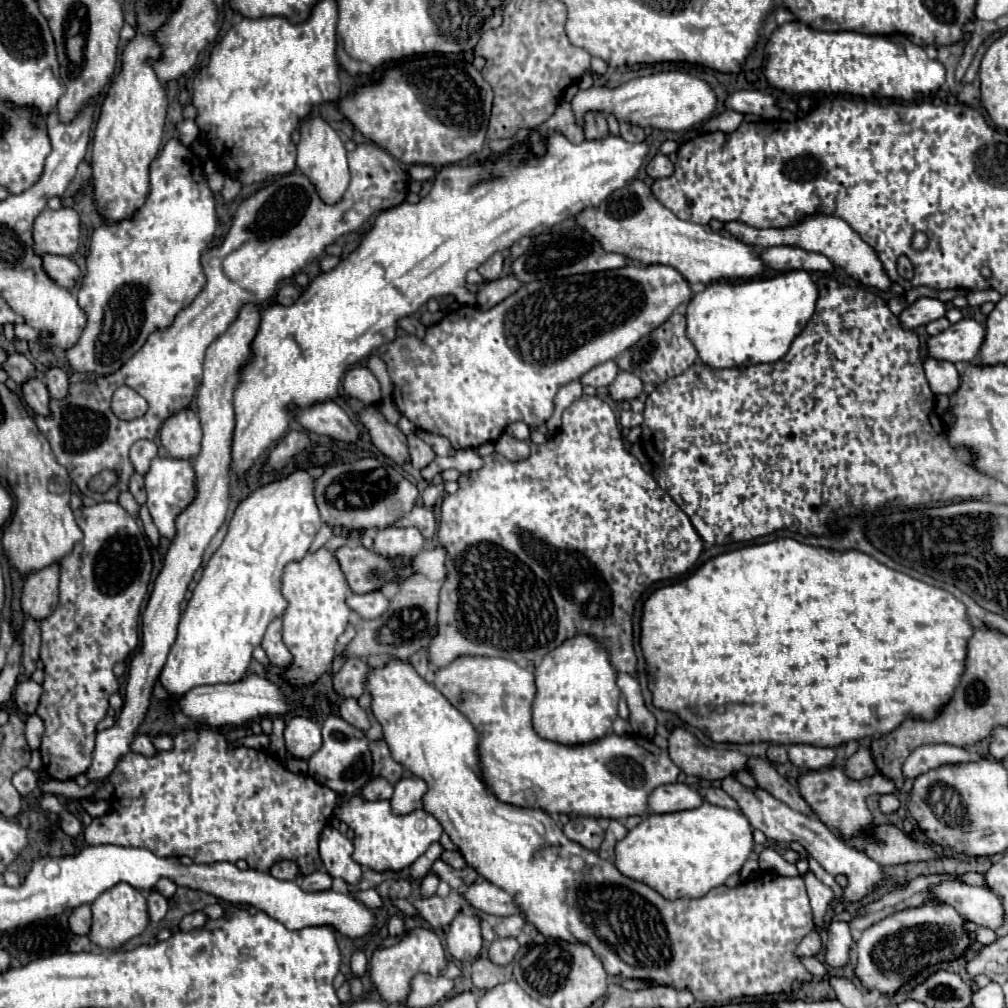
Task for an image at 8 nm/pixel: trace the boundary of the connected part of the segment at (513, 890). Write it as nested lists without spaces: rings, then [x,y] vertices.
[[[392,659],[384,669],[372,669],[368,689],[372,693],[372,713],[384,729],[384,741],[388,743],[392,757],[428,785],[424,811],[432,813],[440,821],[444,831],[464,855],[466,863],[474,867],[478,875],[510,893],[526,921],[546,937],[590,945],[608,975],[688,989],[694,999],[702,1003],[724,1005],[738,997],[784,995],[794,991],[794,981],[800,981],[802,985],[812,981],[812,973],[802,965],[800,957],[794,955],[800,941],[814,929],[812,909],[802,877],[782,877],[776,873],[770,873],[768,877],[768,873],[760,873],[758,877],[736,887],[720,885],[710,889],[698,899],[684,897],[668,901],[652,887],[624,877],[612,861],[600,859],[598,855],[594,855],[592,861],[592,851],[564,841],[566,837],[554,821],[548,821],[550,817],[546,811],[524,809],[498,801],[480,775],[478,731],[448,703],[440,691],[436,691],[436,687],[428,685],[408,661]]]

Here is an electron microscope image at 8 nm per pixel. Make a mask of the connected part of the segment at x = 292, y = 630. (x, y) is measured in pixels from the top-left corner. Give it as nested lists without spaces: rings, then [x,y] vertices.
[[[320,547],[318,551],[306,553],[300,561],[290,561],[282,573],[282,595],[288,607],[282,615],[282,639],[294,655],[292,665],[286,669],[286,679],[292,685],[314,683],[334,661],[336,639],[348,625],[350,609],[346,605],[348,583],[336,561],[334,551]]]

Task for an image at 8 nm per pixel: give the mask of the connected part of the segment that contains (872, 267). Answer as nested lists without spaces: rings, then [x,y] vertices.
[[[814,215],[814,217],[806,217],[802,223],[798,223],[794,227],[786,227],[786,229],[754,229],[754,227],[744,225],[744,223],[730,221],[730,223],[724,225],[724,229],[728,233],[732,233],[732,237],[736,237],[738,241],[744,241],[746,245],[752,245],[756,249],[766,249],[766,247],[774,247],[774,245],[796,245],[796,247],[802,247],[806,251],[822,253],[836,267],[840,267],[852,279],[856,279],[860,284],[867,287],[888,291],[890,285],[892,285],[892,281],[890,281],[878,253],[846,221],[842,221],[838,217]]]

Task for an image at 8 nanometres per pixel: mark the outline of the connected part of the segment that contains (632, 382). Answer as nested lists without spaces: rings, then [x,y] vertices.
[[[620,371],[616,381],[608,389],[614,401],[632,401],[642,393],[642,381],[634,373]]]

